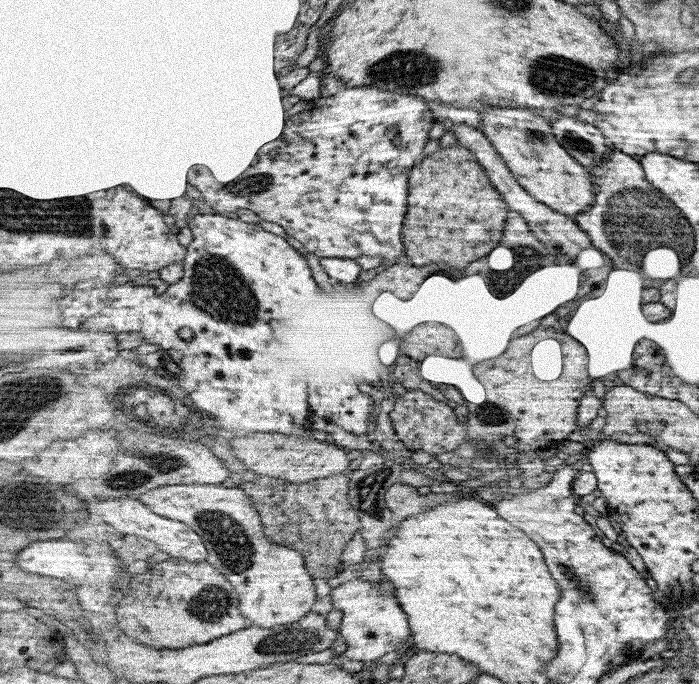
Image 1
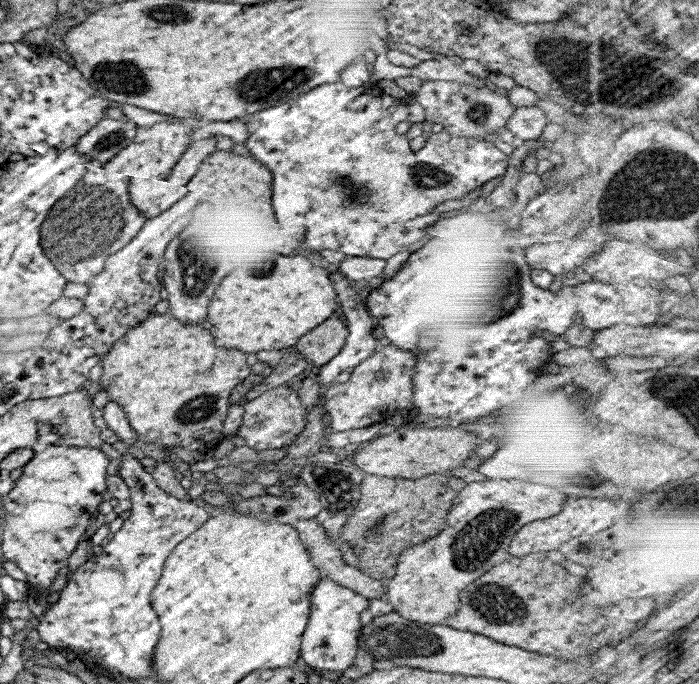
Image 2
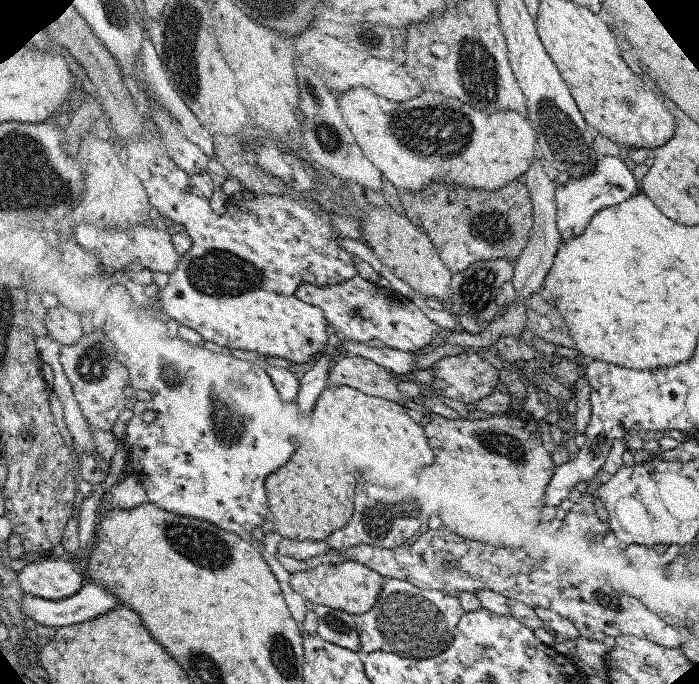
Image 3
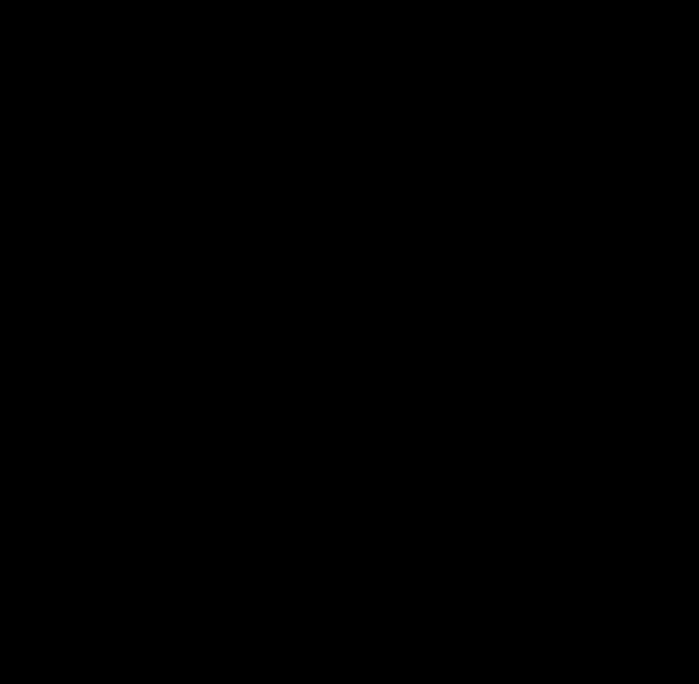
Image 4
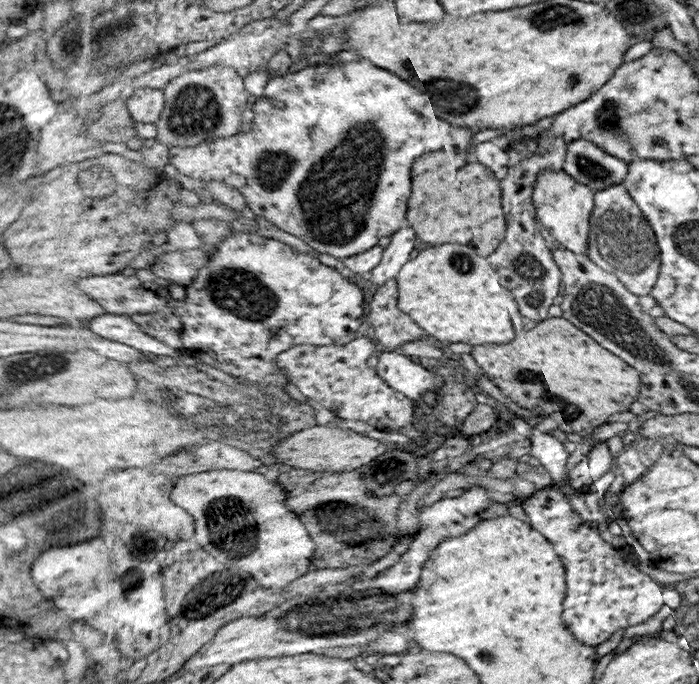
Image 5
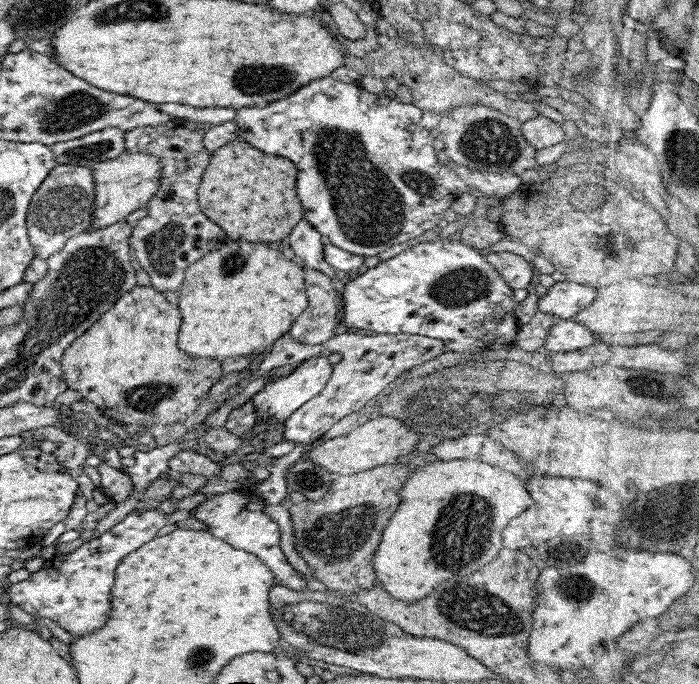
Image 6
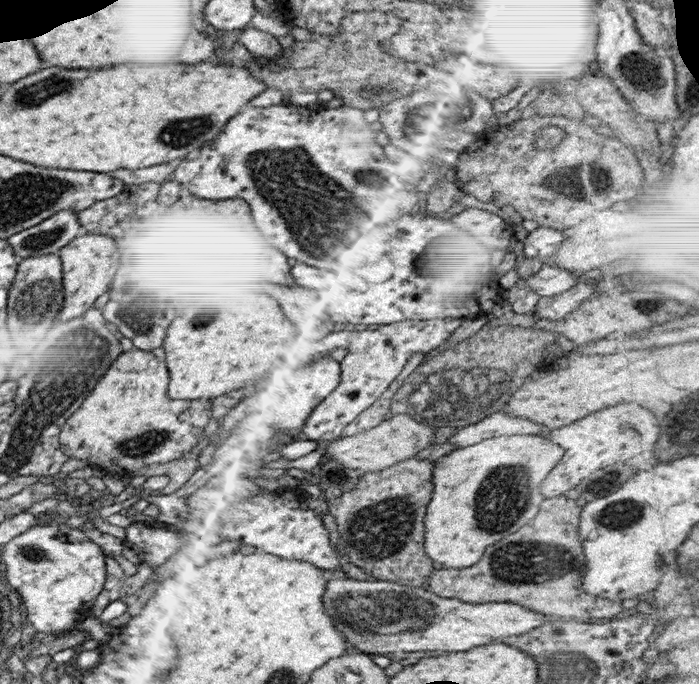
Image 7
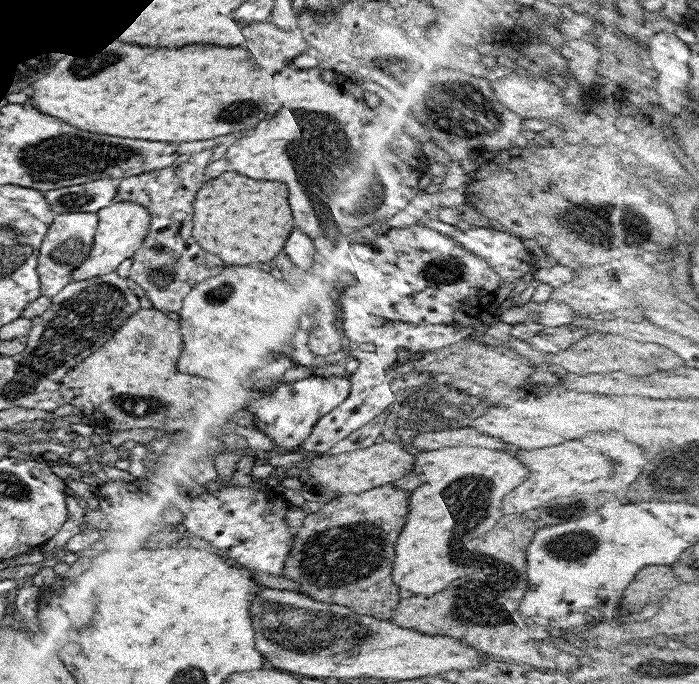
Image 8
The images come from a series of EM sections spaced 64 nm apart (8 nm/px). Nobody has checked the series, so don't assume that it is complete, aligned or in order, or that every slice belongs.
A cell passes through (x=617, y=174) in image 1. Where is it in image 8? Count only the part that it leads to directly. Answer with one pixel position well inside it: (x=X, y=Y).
(x=69, y=239)

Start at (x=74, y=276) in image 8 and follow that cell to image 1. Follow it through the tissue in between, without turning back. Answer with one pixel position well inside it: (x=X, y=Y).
(x=521, y=139)

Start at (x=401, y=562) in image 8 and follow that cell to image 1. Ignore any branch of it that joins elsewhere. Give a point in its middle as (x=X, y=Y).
(x=272, y=592)

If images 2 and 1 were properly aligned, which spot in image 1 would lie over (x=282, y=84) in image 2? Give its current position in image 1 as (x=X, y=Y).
(x=404, y=70)

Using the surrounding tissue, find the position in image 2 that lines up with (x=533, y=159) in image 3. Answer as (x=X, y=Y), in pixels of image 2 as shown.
(x=395, y=601)

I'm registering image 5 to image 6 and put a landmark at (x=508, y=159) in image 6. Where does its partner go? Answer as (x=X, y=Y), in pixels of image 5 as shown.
(x=181, y=134)

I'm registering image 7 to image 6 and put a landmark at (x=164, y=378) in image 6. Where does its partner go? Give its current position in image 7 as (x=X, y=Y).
(x=166, y=424)

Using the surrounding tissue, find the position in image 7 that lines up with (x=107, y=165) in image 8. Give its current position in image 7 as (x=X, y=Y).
(x=59, y=202)

